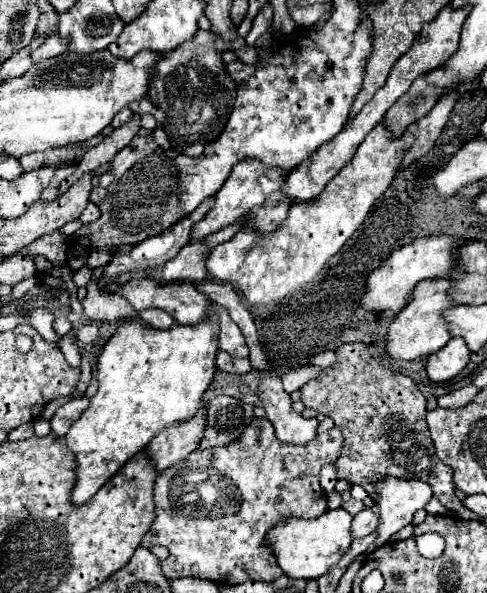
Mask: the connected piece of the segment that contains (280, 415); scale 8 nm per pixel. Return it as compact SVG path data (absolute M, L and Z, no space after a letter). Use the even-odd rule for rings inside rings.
M276 375L264 377L258 395L266 409L266 417L274 425L276 437L282 443L308 445L316 437L318 419L306 419L292 409L292 399L284 391L280 377Z

